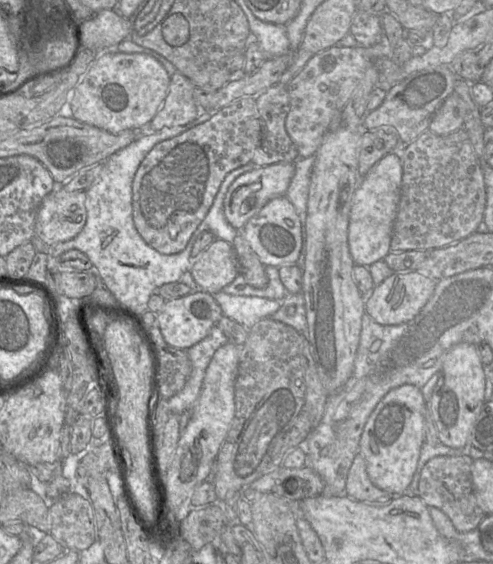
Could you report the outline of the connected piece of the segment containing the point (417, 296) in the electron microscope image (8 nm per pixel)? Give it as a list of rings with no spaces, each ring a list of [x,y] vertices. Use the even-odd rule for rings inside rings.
[[[416,271],[394,272],[381,284],[374,286],[365,298],[365,313],[380,325],[400,325],[412,320],[432,296],[435,280]]]

